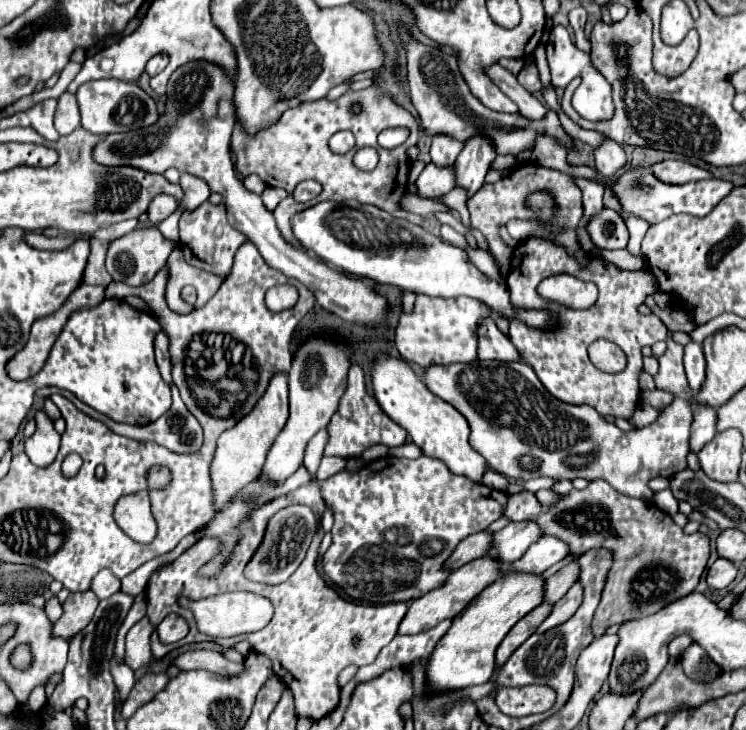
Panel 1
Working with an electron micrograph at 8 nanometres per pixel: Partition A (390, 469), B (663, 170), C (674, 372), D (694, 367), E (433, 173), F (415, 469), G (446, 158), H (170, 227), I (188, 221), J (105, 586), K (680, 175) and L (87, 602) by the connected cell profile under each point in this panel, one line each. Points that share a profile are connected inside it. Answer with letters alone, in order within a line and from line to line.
A F
B K
C
D
E
G
H
I
J
L

